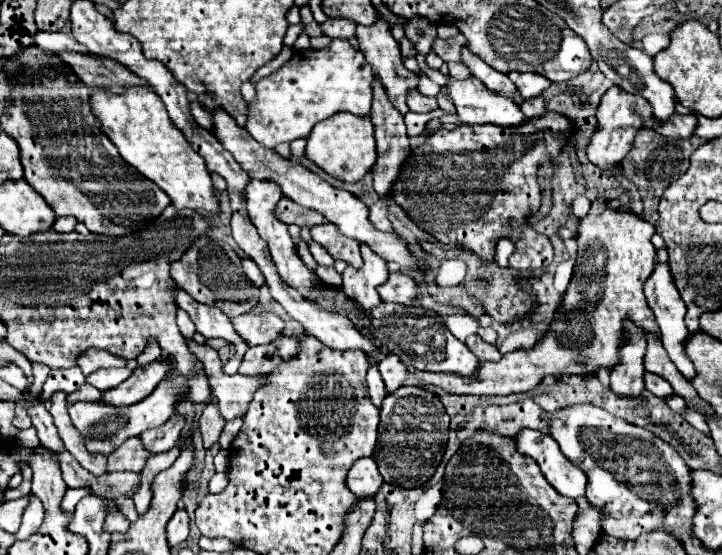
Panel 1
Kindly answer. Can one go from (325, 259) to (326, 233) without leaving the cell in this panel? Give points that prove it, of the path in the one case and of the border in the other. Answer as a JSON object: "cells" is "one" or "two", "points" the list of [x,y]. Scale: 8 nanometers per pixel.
{"cells":"two","points":[[312,240],[317,241],[320,245],[322,245],[322,247],[324,247],[324,249],[326,249],[326,251],[328,251],[328,253],[335,260]]}

